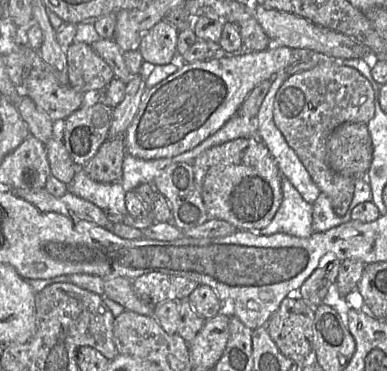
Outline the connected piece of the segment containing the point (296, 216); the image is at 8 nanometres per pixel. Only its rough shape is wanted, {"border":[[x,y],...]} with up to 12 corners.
{"border":[[286,178],[272,221],[255,232],[300,238],[314,232],[312,204]]}

